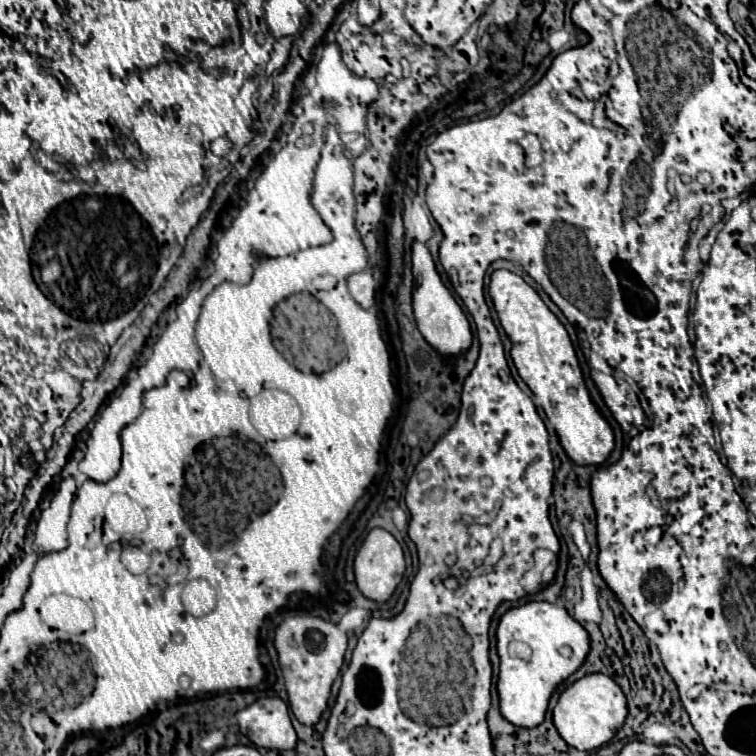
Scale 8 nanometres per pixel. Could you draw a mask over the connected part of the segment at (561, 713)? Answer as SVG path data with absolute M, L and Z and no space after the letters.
M587 674L573 682L559 694L557 706L553 708L553 724L559 736L577 750L595 750L609 742L615 732L623 726L627 716L627 702L621 688L613 678L605 674Z

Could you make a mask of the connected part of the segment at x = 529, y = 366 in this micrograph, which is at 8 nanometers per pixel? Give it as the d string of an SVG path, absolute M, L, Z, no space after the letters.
M495 270L491 274L489 296L495 304L499 322L511 340L513 364L539 406L543 406L569 458L577 464L605 462L615 446L615 436L607 420L597 412L589 398L583 372L565 326L547 308L541 296L523 278L509 270Z

